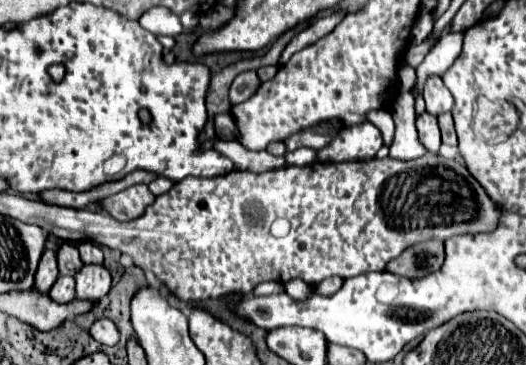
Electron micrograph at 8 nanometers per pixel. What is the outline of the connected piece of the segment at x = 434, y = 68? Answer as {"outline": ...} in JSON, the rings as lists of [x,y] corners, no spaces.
{"outline":[[[459,31],[453,35],[443,35],[443,39],[427,53],[423,63],[419,67],[415,67],[417,83],[411,89],[413,95],[423,95],[425,79],[429,79],[429,75],[443,77],[443,73],[457,61],[457,55],[461,55],[461,47],[463,47],[463,35],[465,35],[465,31]]]}

